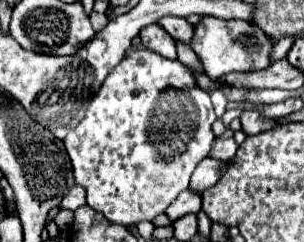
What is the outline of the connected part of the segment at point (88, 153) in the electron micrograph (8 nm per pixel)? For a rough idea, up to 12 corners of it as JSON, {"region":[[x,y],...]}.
{"region":[[129,50],[63,140],[87,206],[163,214],[215,140],[179,60]]}

